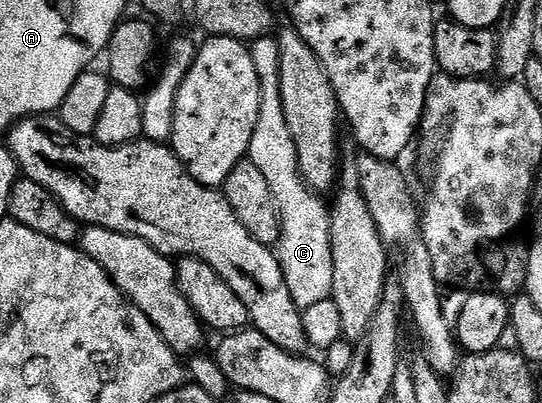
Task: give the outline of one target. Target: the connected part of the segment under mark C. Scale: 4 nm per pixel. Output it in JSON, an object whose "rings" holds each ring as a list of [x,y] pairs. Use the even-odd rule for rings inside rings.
{"rings":[[[262,36],[260,40],[250,41],[249,47],[261,86],[261,110],[257,114],[257,130],[253,130],[253,142],[247,156],[251,164],[265,174],[265,182],[269,182],[281,226],[277,245],[279,265],[285,274],[285,286],[289,286],[289,294],[293,294],[293,302],[302,310],[331,295],[331,213],[328,205],[319,201],[322,199],[308,188],[299,173],[297,148],[293,146],[293,134],[289,134],[281,106],[278,39]]]}

